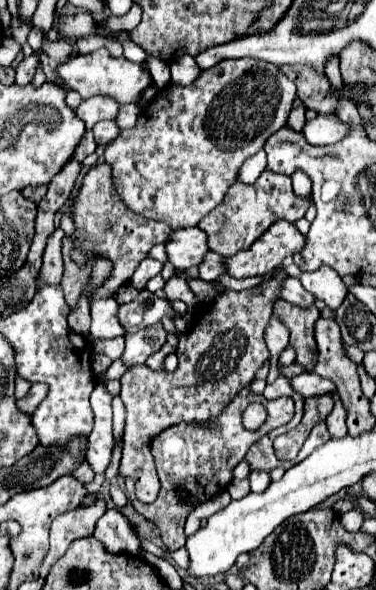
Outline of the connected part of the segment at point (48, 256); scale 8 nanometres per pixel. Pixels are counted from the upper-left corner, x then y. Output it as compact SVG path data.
M57 229L47 243L45 255L43 255L43 267L39 273L39 281L45 281L45 285L59 285L63 275L63 259L61 259L61 239L63 231Z

